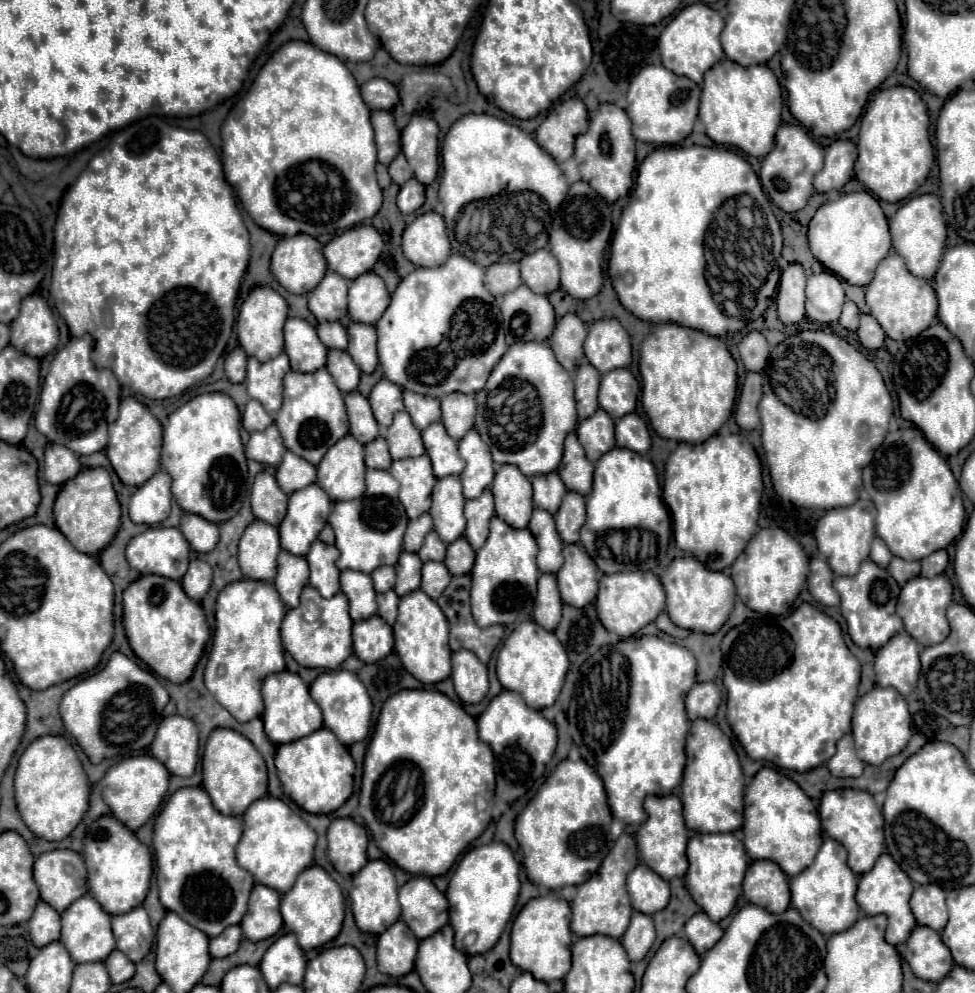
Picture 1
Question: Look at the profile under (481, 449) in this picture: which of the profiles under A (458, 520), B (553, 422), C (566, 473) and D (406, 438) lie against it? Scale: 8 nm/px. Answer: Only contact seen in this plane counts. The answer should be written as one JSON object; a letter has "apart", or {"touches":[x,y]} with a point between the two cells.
{"A":{"touches":[461,488]},"B":{"touches":[486,445]},"C":"apart","D":"apart"}

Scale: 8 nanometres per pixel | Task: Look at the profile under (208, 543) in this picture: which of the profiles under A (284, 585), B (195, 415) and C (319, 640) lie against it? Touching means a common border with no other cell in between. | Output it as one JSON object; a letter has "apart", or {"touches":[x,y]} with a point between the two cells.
{"A":"apart","B":{"touches":[201,517]},"C":"apart"}

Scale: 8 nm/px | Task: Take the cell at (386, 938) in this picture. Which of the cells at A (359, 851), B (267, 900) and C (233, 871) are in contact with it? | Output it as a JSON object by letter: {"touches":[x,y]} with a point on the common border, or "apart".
{"A":"apart","B":"apart","C":"apart"}

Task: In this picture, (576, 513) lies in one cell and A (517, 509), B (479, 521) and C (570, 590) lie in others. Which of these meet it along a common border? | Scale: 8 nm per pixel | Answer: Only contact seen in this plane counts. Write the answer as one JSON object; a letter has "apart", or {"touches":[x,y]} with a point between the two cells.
{"A":"apart","B":"apart","C":{"touches":[571,543]}}

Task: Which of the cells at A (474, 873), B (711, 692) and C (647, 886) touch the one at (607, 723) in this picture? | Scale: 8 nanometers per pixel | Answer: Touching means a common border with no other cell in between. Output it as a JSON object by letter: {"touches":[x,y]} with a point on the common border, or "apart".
{"A":"apart","B":{"touches":[685,705]},"C":"apart"}

